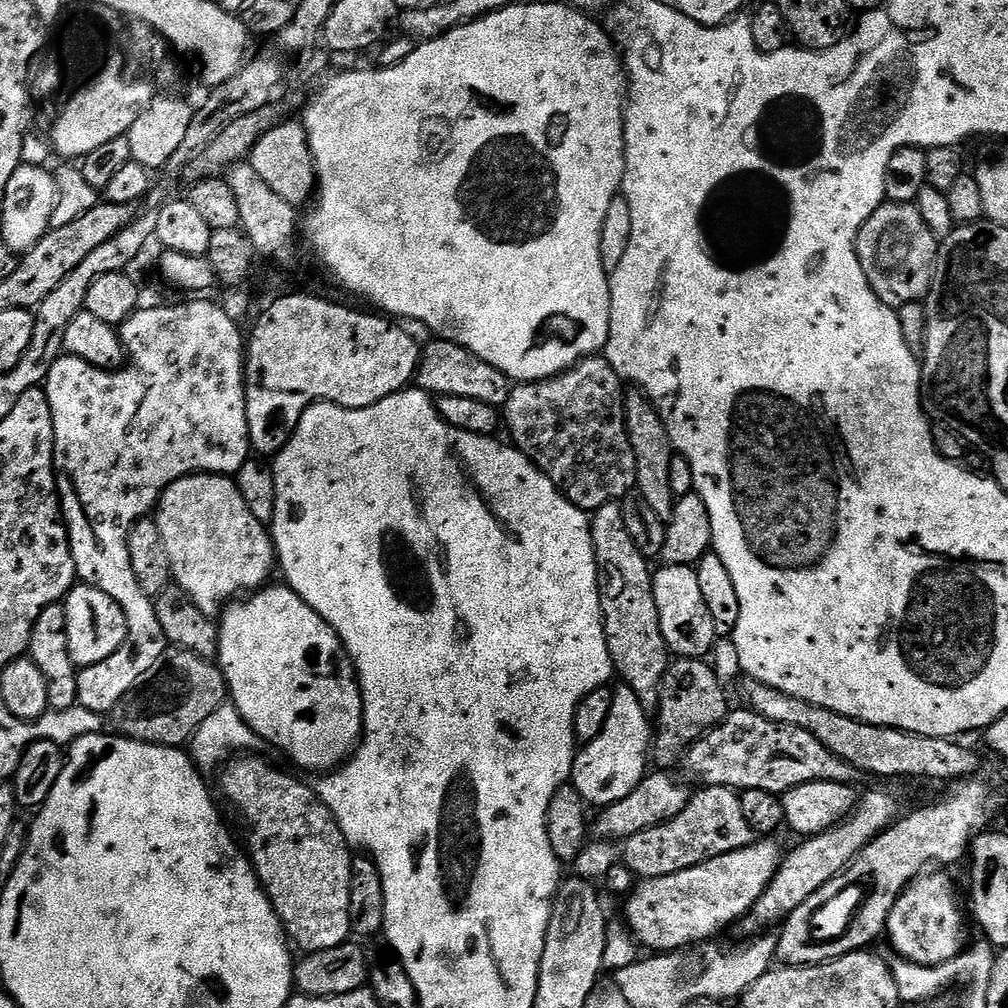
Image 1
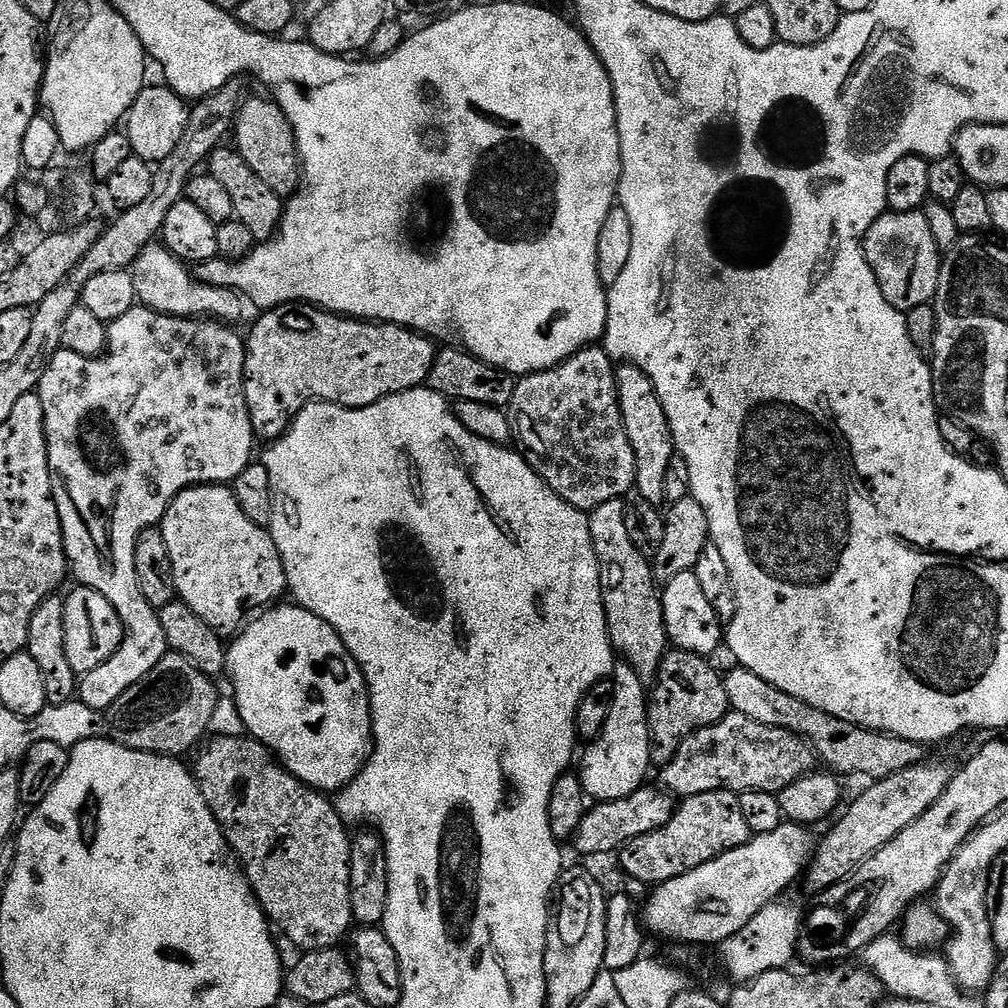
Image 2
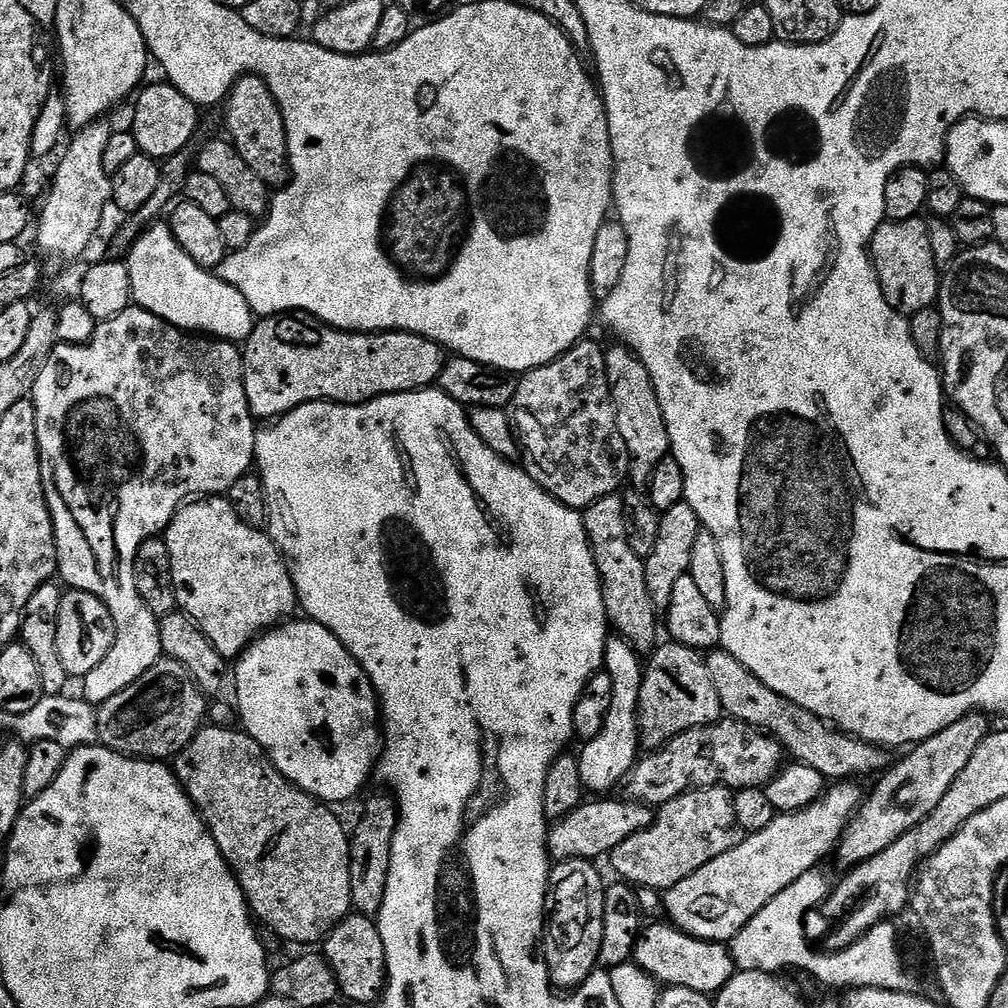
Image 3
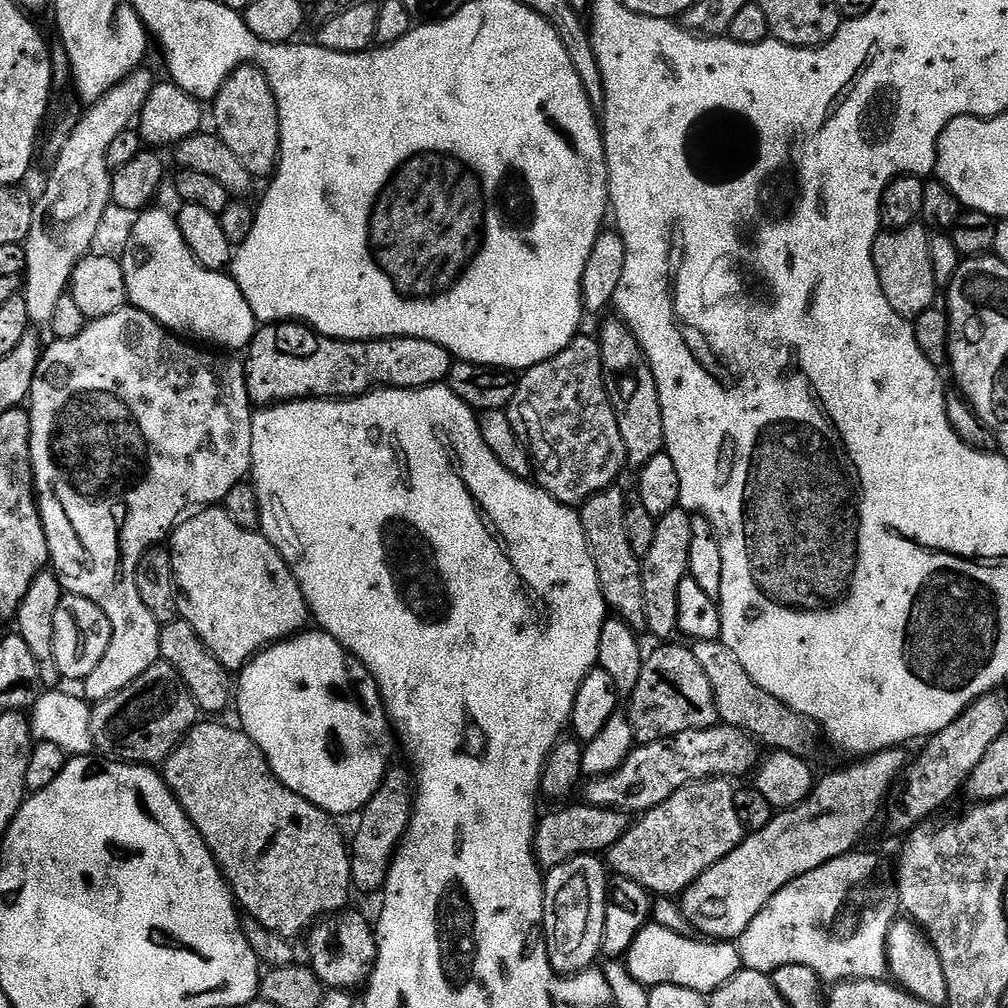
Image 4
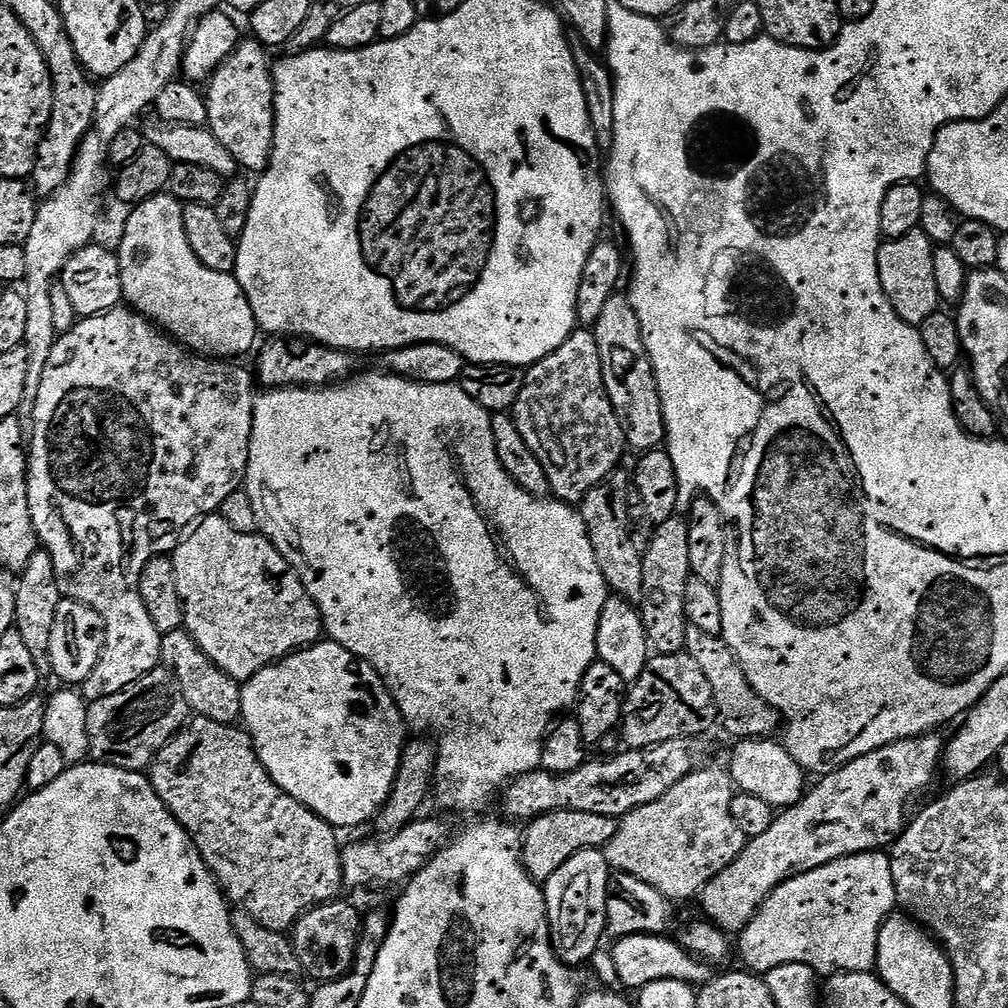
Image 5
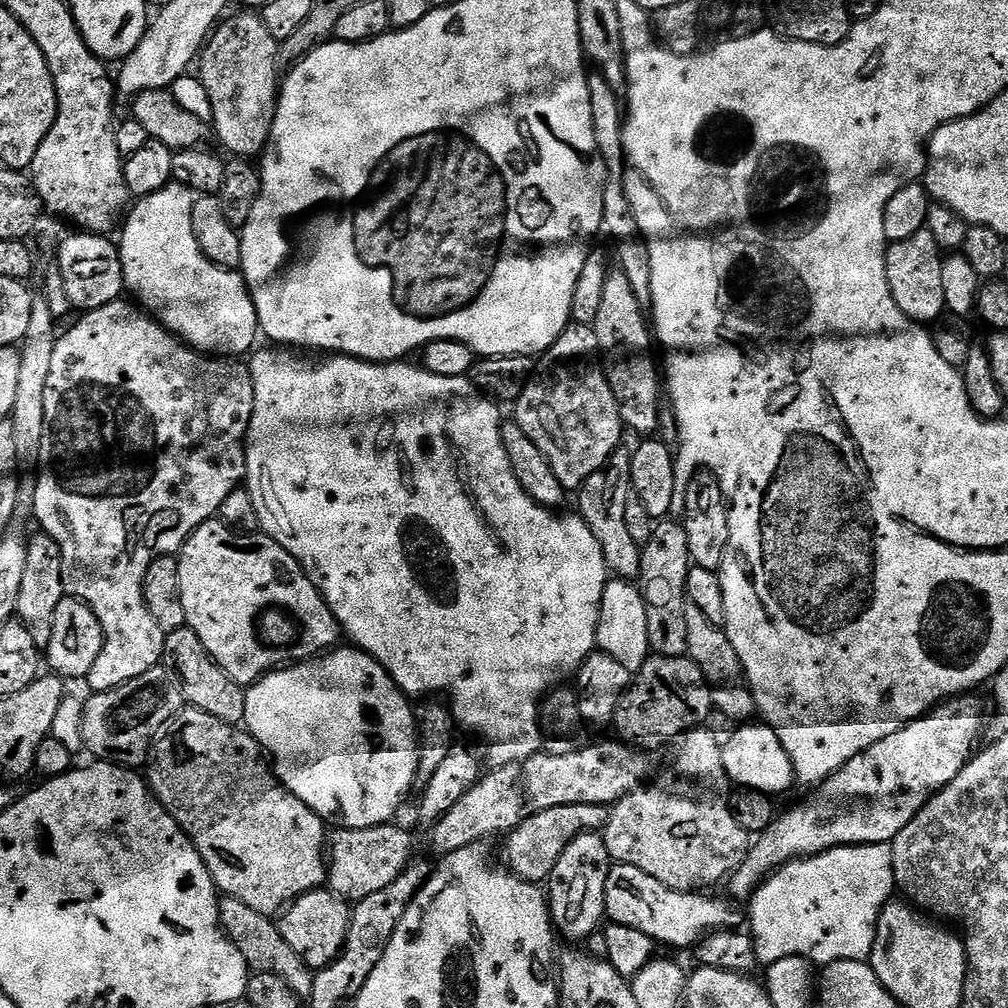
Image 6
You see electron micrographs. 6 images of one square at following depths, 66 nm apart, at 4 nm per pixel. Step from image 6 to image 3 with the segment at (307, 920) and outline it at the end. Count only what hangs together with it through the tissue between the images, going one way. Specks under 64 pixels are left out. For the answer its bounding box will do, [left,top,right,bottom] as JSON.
[322,914,388,1004]

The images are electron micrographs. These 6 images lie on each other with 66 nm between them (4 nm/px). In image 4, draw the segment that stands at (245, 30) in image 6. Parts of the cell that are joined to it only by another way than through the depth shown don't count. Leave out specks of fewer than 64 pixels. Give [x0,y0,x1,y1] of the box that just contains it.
[214,63,280,177]

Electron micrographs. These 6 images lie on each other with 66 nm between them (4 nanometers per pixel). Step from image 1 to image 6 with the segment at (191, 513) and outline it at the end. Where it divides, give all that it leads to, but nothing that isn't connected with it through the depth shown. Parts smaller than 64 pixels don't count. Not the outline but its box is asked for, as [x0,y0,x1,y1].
[177,519,342,686]

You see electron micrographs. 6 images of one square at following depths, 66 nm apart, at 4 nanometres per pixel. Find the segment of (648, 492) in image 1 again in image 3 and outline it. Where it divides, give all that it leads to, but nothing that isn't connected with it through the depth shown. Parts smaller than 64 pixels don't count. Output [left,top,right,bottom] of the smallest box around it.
[604,342,672,490]

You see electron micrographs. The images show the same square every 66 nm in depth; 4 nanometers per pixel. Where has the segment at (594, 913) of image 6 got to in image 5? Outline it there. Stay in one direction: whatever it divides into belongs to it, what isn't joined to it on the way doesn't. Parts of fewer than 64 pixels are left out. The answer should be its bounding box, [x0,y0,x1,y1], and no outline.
[543,848,610,966]

